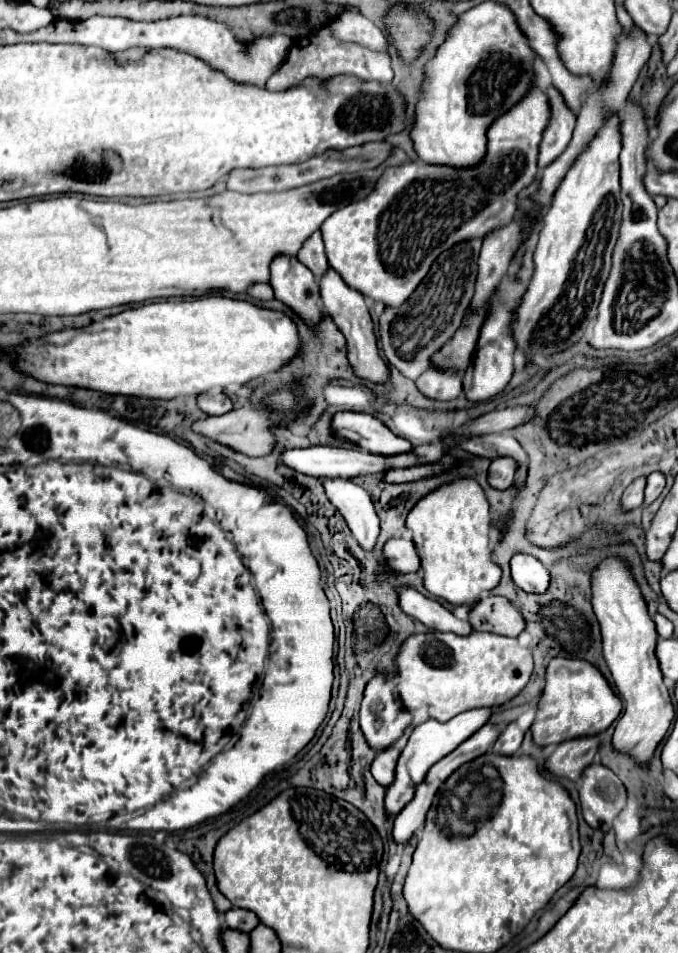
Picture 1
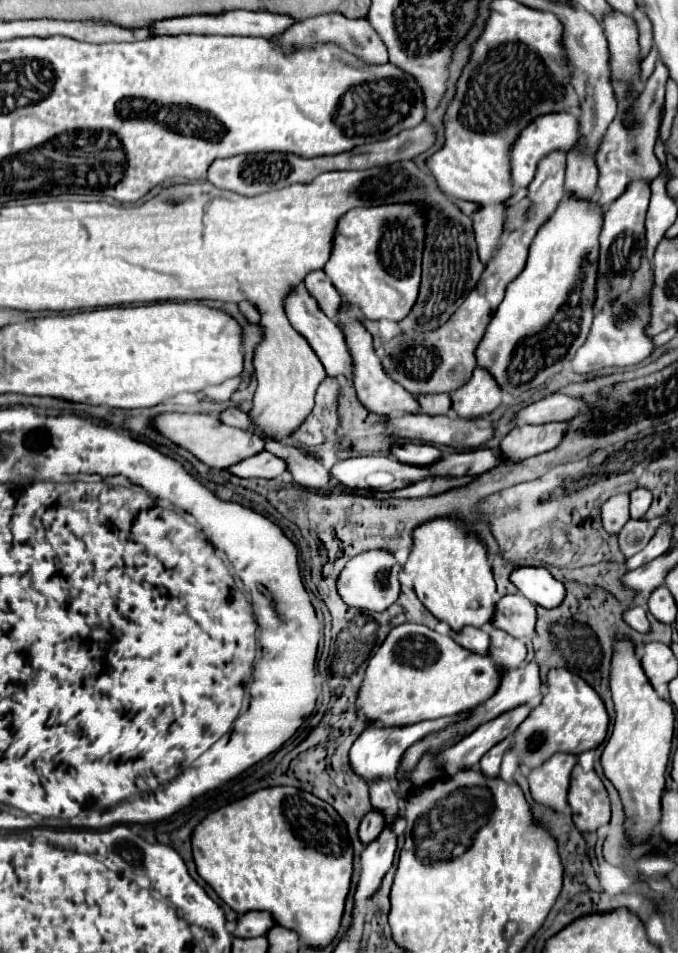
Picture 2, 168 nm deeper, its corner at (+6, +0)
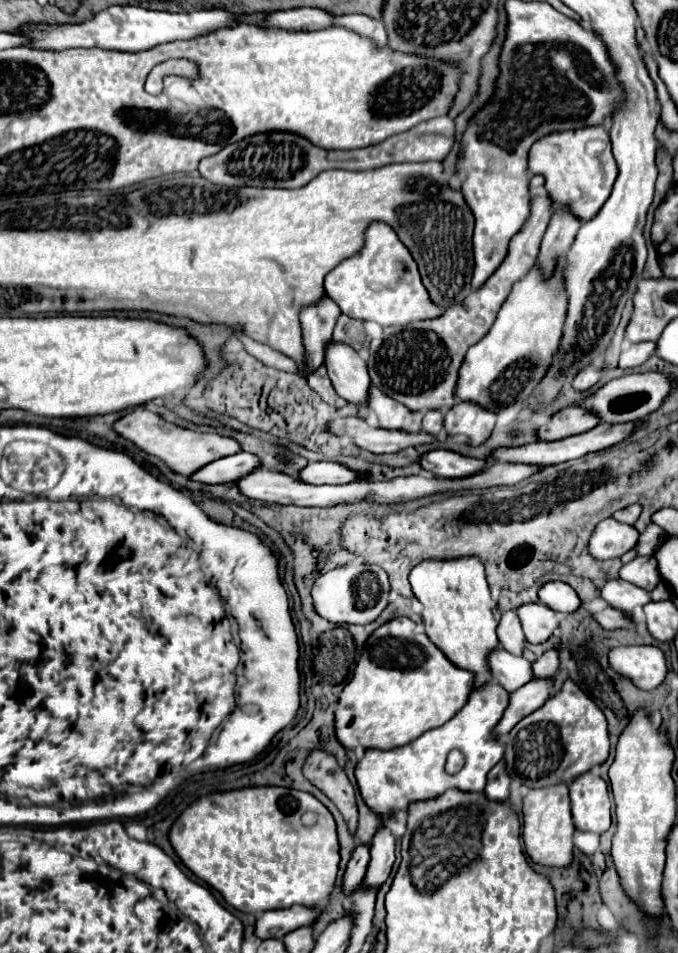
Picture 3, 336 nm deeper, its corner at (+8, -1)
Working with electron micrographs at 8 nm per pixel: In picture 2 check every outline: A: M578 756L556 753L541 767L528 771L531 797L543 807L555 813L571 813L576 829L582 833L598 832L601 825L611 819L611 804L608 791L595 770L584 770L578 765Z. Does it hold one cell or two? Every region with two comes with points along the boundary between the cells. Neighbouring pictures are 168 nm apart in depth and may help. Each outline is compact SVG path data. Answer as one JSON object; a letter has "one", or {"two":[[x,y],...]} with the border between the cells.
{"A":{"two":[[576,763],[569,775],[567,789],[569,812]]}}

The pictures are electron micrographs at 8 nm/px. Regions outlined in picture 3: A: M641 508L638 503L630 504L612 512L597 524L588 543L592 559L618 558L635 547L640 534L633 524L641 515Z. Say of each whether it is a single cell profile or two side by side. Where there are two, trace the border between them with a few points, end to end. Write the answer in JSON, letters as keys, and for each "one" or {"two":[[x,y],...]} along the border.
{"A":{"two":[[612,512],[616,519],[632,525]]}}

